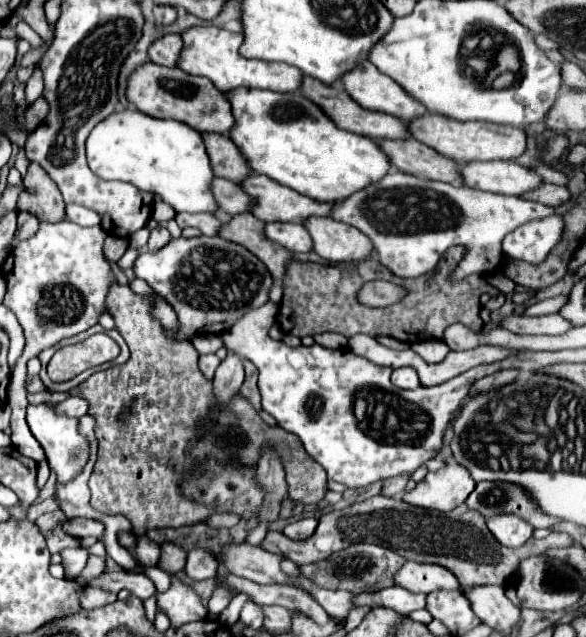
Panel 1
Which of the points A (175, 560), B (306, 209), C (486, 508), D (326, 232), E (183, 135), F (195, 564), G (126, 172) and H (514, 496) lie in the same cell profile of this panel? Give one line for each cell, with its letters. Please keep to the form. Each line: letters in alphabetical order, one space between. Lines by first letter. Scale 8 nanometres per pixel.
A
B
C H
D
E G
F

